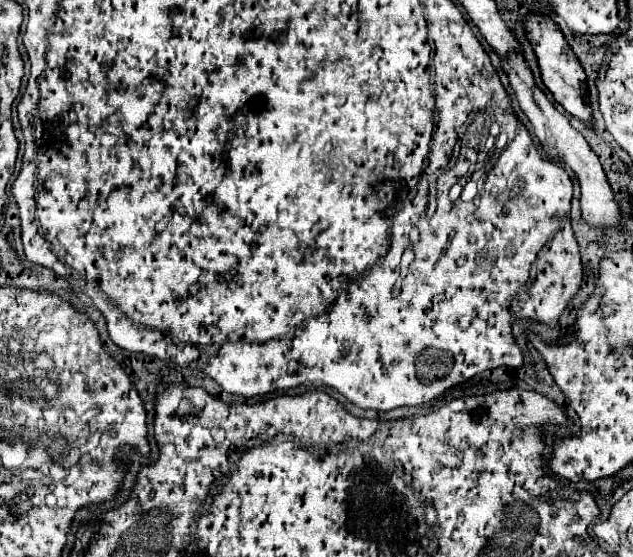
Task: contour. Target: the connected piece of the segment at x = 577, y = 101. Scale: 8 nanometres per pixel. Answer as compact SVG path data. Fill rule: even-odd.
M525 18L525 28L527 28L527 38L533 44L533 50L539 58L539 68L541 68L541 78L545 86L551 90L553 98L577 120L581 120L585 126L593 126L593 114L591 114L591 104L587 100L587 76L569 48L567 40L563 38L559 26L549 20L549 18Z

